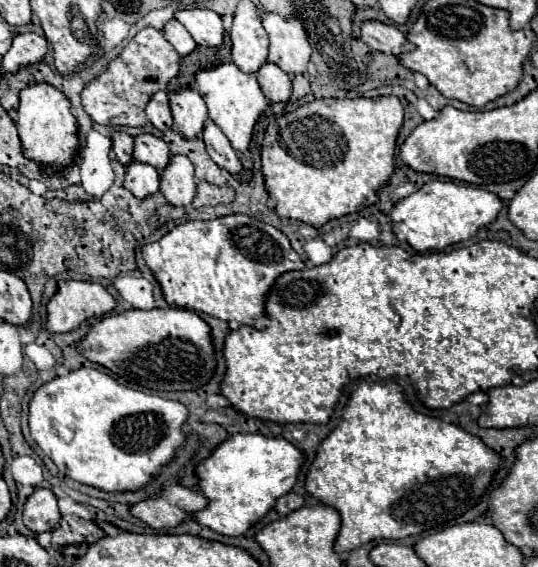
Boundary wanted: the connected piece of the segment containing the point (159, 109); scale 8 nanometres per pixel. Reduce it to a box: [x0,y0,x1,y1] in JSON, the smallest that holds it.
[146,91,172,131]

